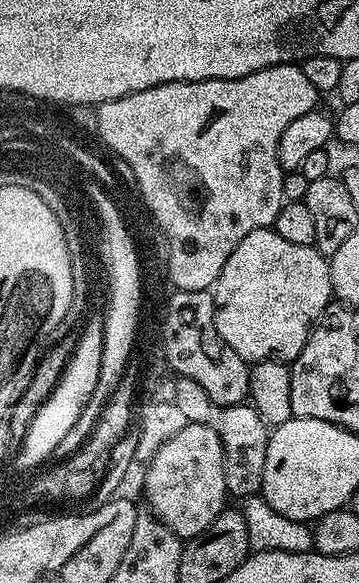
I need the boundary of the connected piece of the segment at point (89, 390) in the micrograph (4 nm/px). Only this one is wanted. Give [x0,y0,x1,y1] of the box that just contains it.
[16,315,104,468]

